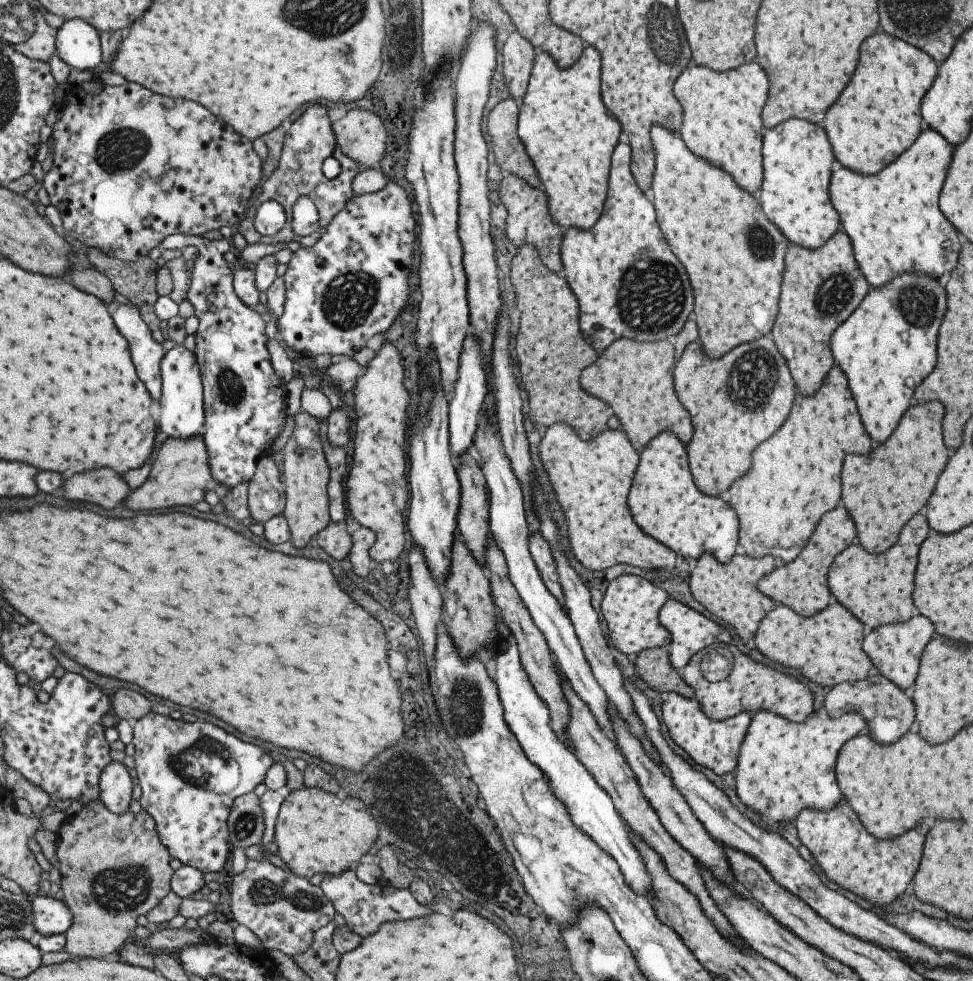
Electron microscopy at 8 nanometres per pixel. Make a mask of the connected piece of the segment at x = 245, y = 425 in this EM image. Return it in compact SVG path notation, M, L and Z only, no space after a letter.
M169 234L167 238L163 238L159 243L158 247L163 247L168 250L182 249L185 246L194 246L197 249L196 257L193 261L192 270L189 272L190 284L189 289L186 293L186 299L189 301L189 304L193 306L194 316L198 320L198 327L194 333L195 337L195 347L194 354L196 363L198 364L198 369L201 377L202 384L202 403L204 406L204 431L201 434L203 439L206 453L207 453L207 462L208 467L210 468L210 475L213 480L217 483L227 485L229 488L233 488L236 484L242 483L243 481L247 482L255 472L257 462L268 454L271 445L275 442L277 436L282 431L285 422L285 408L284 408L284 399L285 399L285 383L275 375L271 363L269 362L269 353L267 353L267 337L263 332L265 328L265 323L261 319L259 313L257 313L250 306L245 306L241 300L236 297L235 291L232 287L232 271L227 267L225 259L223 259L222 254L229 250L232 250L231 242L226 241L225 239L221 240L209 240L204 237L189 236L189 234Z

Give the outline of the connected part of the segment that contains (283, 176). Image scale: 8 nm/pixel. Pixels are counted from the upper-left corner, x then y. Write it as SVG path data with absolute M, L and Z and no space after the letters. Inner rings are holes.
M315 103L292 123L285 124L286 133L279 156L277 167L271 175L261 182L256 194L251 198L247 210L244 212L245 218L238 222L234 230L239 232L245 239L246 244L263 243L275 244L278 242L288 243L294 240L301 247L312 247L317 242L319 231L307 236L297 236L292 231L290 217L292 216L292 206L299 197L309 197L314 201L318 212L319 230L322 230L328 222L339 212L344 204L354 195L352 193L352 180L359 171L359 165L345 156L336 145L335 135L332 126L327 119L327 111L330 106L324 107L320 103ZM328 156L332 156L340 164L340 172L333 179L327 179L321 173L321 163ZM265 201L275 201L283 207L286 221L285 224L273 236L261 236L255 229L253 217L260 204Z

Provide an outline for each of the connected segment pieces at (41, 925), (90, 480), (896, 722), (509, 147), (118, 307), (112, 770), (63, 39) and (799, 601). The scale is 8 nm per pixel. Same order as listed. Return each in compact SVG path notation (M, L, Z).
M35 894L29 897L32 927L41 936L64 934L71 926L72 914L64 902L53 896Z
M109 468L89 470L83 474L73 474L63 484L63 496L75 502L87 502L101 508L113 508L129 492L122 475Z
M871 673L867 678L855 682L843 682L826 692L823 708L832 719L843 713L857 713L867 724L871 740L879 744L893 744L913 724L913 702L883 675Z
M511 96L491 108L485 120L491 150L503 173L518 176L533 188L543 191L544 186L516 133L518 112Z
M114 303L110 315L115 328L129 344L137 378L143 383L149 396L158 401L161 396L159 363L164 355L163 348L153 340L149 327L143 322L135 305Z
M111 761L103 768L97 779L98 798L109 812L120 815L128 811L133 794L132 779L132 773L121 763Z
M81 19L64 20L56 29L55 54L77 70L101 68L100 38L96 28Z
M837 506L835 510L821 516L809 542L805 544L805 548L801 550L801 554L793 562L774 568L769 574L758 580L756 584L758 591L773 602L787 604L799 616L813 616L815 612L823 610L831 600L831 594L827 590L827 580L825 580L829 564L843 548L847 548L853 542L853 538L855 538L853 522L847 516L847 512Z

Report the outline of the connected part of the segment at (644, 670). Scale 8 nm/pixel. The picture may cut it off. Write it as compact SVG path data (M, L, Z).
M655 647L636 654L634 673L654 691L661 694L675 693L686 699L693 699L694 692L687 686L679 672L671 665L667 647Z

